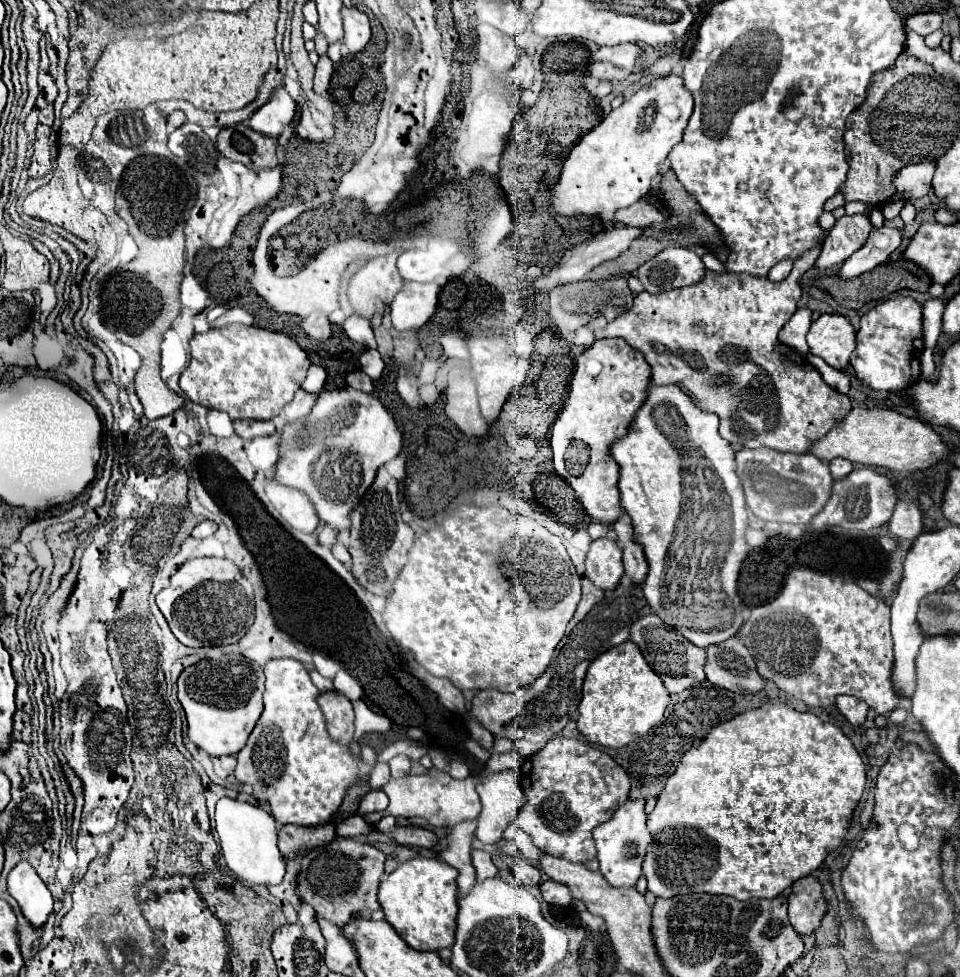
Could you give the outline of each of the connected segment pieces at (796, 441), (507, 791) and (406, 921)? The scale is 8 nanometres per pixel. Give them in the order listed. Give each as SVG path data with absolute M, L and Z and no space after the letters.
M819 249L805 253L793 263L793 269L785 281L773 283L767 277L753 277L747 273L713 273L725 271L725 267L713 253L705 253L701 259L711 271L705 271L703 281L657 295L647 291L639 293L633 307L609 321L605 329L597 329L595 337L621 337L633 349L641 351L653 369L651 379L655 385L677 385L695 401L697 407L701 407L701 411L719 415L719 433L725 441L751 449L771 447L777 451L807 453L815 441L829 433L845 419L845 413L851 411L849 397L829 387L821 373L803 357L809 353L805 335L811 325L811 309L797 309L797 301L801 297L801 277L813 267L817 255Z
M511 769L485 777L485 781L477 785L477 793L481 797L483 811L477 819L475 837L481 843L499 843L509 823L517 819L525 805L525 793Z
M415 857L401 863L393 873L383 877L379 885L379 903L385 919L401 935L401 939L419 951L437 951L453 945L457 917L457 869L441 859Z

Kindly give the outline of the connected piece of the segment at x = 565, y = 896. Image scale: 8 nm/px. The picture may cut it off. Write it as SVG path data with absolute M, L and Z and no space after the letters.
M545 881L541 885L541 893L549 905L557 905L557 907L567 907L573 901L573 895L569 895L569 887L557 881Z

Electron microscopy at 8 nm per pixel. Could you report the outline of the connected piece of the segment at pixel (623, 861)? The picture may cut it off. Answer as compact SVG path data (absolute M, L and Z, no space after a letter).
M627 799L609 821L597 825L593 829L593 839L597 843L597 859L599 859L599 871L613 887L635 887L637 879L643 873L643 859L645 849L649 845L649 831L645 827L647 813L645 813L645 799Z

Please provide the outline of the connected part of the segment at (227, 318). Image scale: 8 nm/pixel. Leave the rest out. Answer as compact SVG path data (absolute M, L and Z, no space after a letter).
M233 307L229 309L223 317L219 317L217 321L213 321L211 325L213 327L225 327L225 325L231 325L231 323L243 323L243 325L253 325L253 317L241 309L241 307Z

